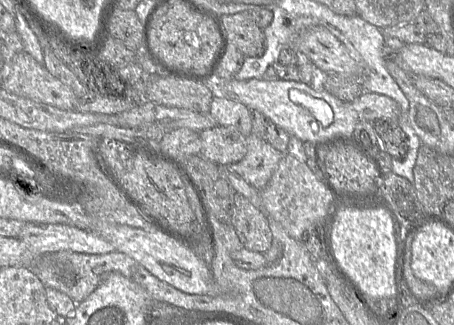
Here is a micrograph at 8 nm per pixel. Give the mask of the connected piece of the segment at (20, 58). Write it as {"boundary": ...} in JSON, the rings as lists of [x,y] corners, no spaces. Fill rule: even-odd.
{"boundary":[[[25,51],[19,52],[14,57],[11,71],[3,81],[1,88],[12,94],[29,98],[62,110],[75,110],[79,101],[79,98],[67,85],[52,76],[43,64],[39,64]]]}

